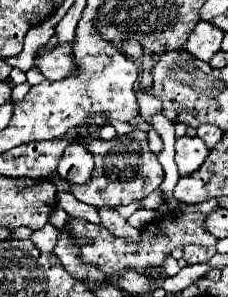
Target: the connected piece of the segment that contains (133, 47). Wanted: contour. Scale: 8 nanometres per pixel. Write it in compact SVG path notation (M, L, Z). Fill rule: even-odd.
M124 40L122 46L120 46L120 50L122 50L128 58L132 58L132 60L138 60L138 58L142 56L142 46L140 46L136 40Z

